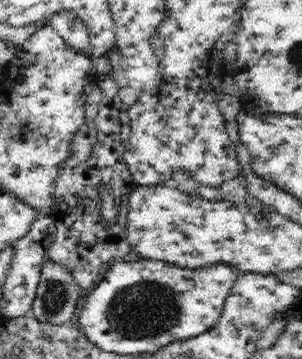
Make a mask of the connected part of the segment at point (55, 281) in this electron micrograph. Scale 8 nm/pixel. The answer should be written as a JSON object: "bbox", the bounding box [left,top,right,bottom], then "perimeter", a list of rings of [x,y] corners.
{"bbox":[32,260,83,324],"perimeter":[[[45,260],[32,311],[40,321],[61,324],[76,318],[83,295],[67,271]]]}

